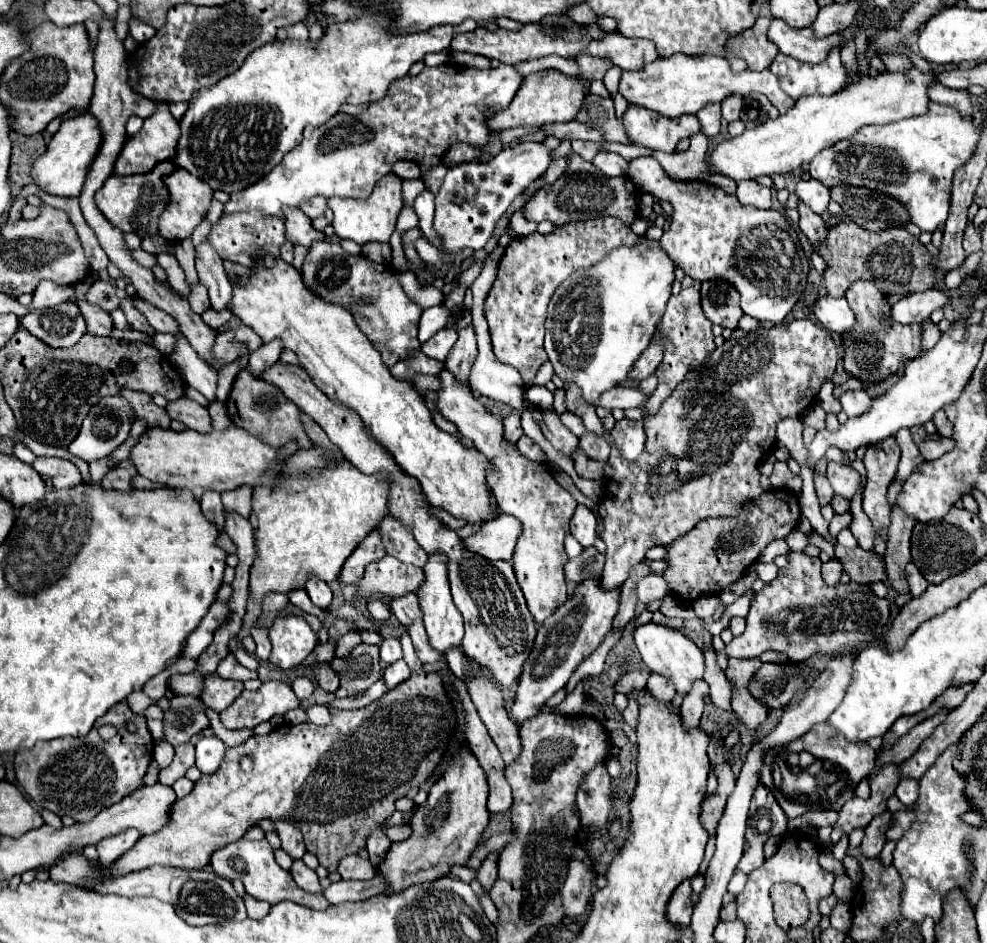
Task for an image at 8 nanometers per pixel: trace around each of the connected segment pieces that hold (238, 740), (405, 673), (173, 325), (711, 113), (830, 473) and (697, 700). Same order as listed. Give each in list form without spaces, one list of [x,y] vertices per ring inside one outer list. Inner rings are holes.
[[[205,708],[205,714],[211,722],[211,728],[215,730],[215,734],[227,744],[227,746],[237,746],[237,744],[243,744],[253,732],[251,730],[227,730],[221,722],[219,722],[219,716],[217,712],[213,712],[211,708]]]
[[[401,658],[399,662],[387,666],[387,668],[385,668],[385,674],[383,674],[383,678],[385,678],[385,682],[387,682],[389,688],[395,688],[395,686],[401,684],[403,680],[407,680],[409,676],[411,676],[411,668],[407,666],[407,662],[405,662],[403,658]]]
[[[137,298],[133,300],[133,304],[135,304],[135,308],[139,308],[139,310],[145,314],[147,322],[149,322],[157,332],[181,334],[179,322],[177,322],[175,318],[171,318],[165,310],[159,310],[159,308],[155,308],[151,302],[147,302],[147,300],[137,300]]]
[[[721,104],[705,106],[705,110],[699,110],[697,118],[701,122],[701,132],[705,136],[717,136],[721,126]]]
[[[829,462],[827,466],[827,480],[831,482],[835,494],[841,494],[843,498],[851,500],[861,478],[859,478],[859,472],[851,466],[845,466],[845,464],[837,464],[837,462]]]
[[[699,682],[699,686],[695,686],[695,690],[691,690],[691,694],[683,700],[681,704],[681,722],[685,728],[695,728],[701,722],[701,714],[703,714],[703,696],[709,692],[707,682]]]

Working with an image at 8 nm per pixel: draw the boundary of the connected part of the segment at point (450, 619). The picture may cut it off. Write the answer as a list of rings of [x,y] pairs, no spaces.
[[[429,558],[429,562],[425,564],[423,570],[425,570],[425,582],[419,588],[419,590],[423,590],[423,594],[417,594],[419,608],[423,610],[423,616],[425,616],[429,644],[439,654],[445,654],[449,648],[457,648],[463,640],[463,616],[457,610],[457,606],[453,604],[453,598],[449,592],[449,582],[447,582],[447,568],[445,568],[443,558]]]

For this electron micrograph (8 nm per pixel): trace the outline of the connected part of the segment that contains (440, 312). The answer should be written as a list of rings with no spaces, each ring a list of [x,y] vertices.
[[[443,305],[427,308],[423,311],[418,324],[418,340],[425,343],[431,336],[446,326],[450,313]]]

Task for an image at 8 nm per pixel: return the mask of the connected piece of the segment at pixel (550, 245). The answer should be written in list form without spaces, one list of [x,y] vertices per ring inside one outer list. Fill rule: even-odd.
[[[605,216],[603,220],[569,222],[559,226],[553,234],[539,234],[513,238],[499,262],[499,274],[485,298],[485,318],[491,332],[493,352],[499,362],[511,364],[519,370],[525,384],[533,384],[537,370],[547,362],[543,350],[547,304],[557,286],[581,268],[599,264],[611,250],[621,246],[637,246],[639,236],[631,232],[619,218]]]

